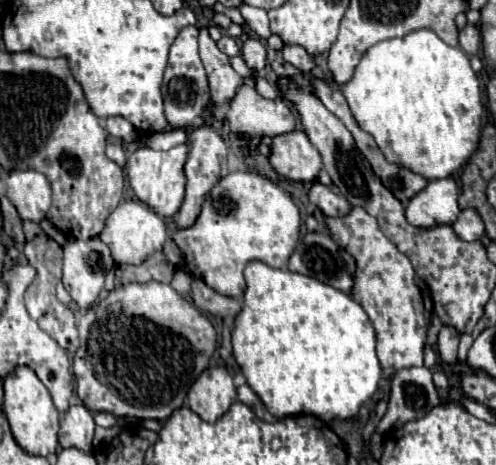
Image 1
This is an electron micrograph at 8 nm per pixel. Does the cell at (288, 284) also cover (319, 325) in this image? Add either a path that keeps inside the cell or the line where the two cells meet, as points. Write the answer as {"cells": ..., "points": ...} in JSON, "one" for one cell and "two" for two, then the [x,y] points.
{"cells":"one","points":[[325,307]]}

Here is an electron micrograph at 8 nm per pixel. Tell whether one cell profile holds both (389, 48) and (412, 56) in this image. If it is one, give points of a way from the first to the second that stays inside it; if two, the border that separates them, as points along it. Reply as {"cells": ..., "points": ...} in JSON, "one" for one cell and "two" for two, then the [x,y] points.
{"cells":"one","points":[[402,50]]}

